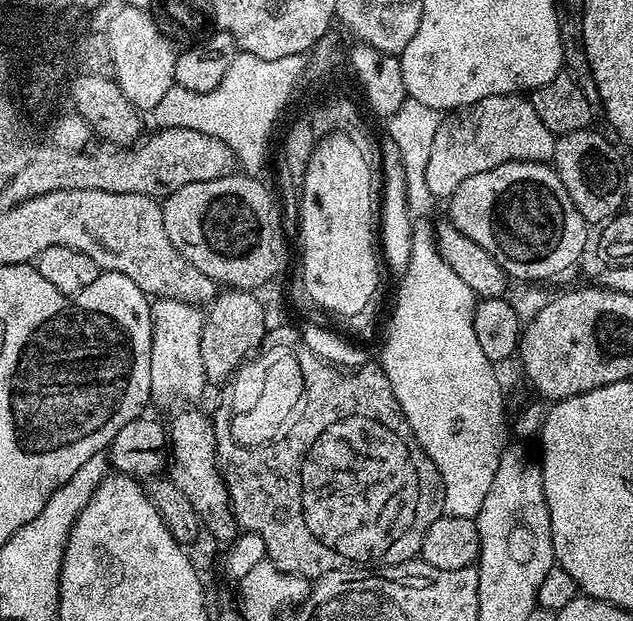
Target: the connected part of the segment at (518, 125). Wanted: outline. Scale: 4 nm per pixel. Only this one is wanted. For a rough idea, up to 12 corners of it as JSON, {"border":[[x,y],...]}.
{"border":[[520,94],[441,119],[432,196],[515,160],[551,161],[556,136]]}

